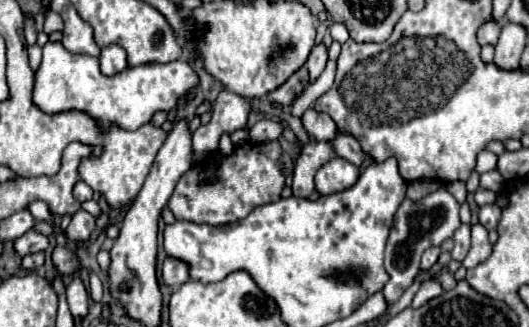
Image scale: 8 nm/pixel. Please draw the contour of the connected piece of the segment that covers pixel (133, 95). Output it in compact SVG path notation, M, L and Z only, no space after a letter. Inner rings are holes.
M47 42L43 46L43 62L35 74L33 102L47 114L59 112L85 112L99 126L115 124L123 130L137 130L151 122L159 110L169 112L177 106L177 100L191 88L199 86L199 76L187 60L175 60L169 64L143 64L125 68L115 76L105 76L99 70L99 62L93 56L71 54L63 44Z

